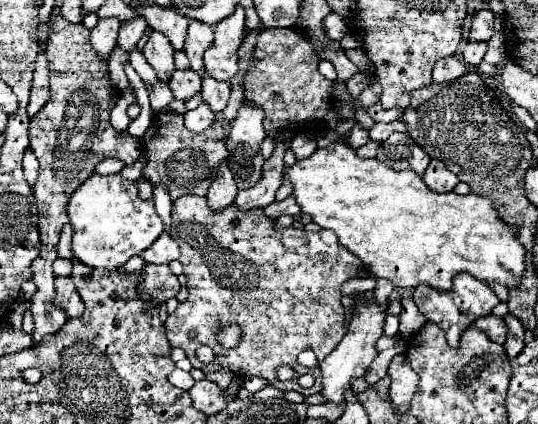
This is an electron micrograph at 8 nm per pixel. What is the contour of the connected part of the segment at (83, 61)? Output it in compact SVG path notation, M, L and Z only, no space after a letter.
M55 16L54 25L49 34L48 44L46 47L47 59L49 63L49 79L51 79L51 101L47 101L47 105L31 119L29 125L29 139L31 139L31 149L39 159L39 177L37 183L33 185L33 195L39 207L39 239L41 239L41 251L39 257L33 261L33 283L37 285L37 293L33 297L33 319L35 319L35 329L33 329L33 339L35 343L39 343L45 335L57 333L63 323L67 321L63 311L57 311L53 307L53 295L55 295L55 273L53 273L53 261L57 259L57 243L61 237L63 227L69 223L67 221L67 201L69 195L81 185L85 183L85 179L89 179L89 175L93 173L95 165L107 157L117 157L121 159L125 165L131 165L139 159L141 155L141 143L135 141L127 131L117 131L113 129L113 125L109 123L109 113L115 107L119 93L117 89L113 89L111 81L109 81L109 69L107 69L107 61L105 59L97 59L97 53L93 51L90 43L90 30L83 23L71 24L62 16Z

